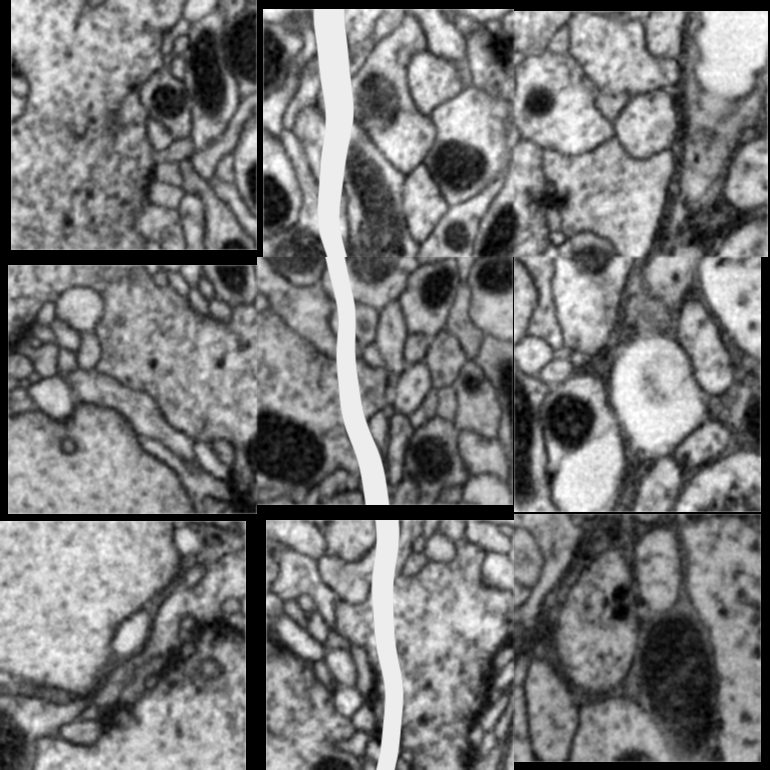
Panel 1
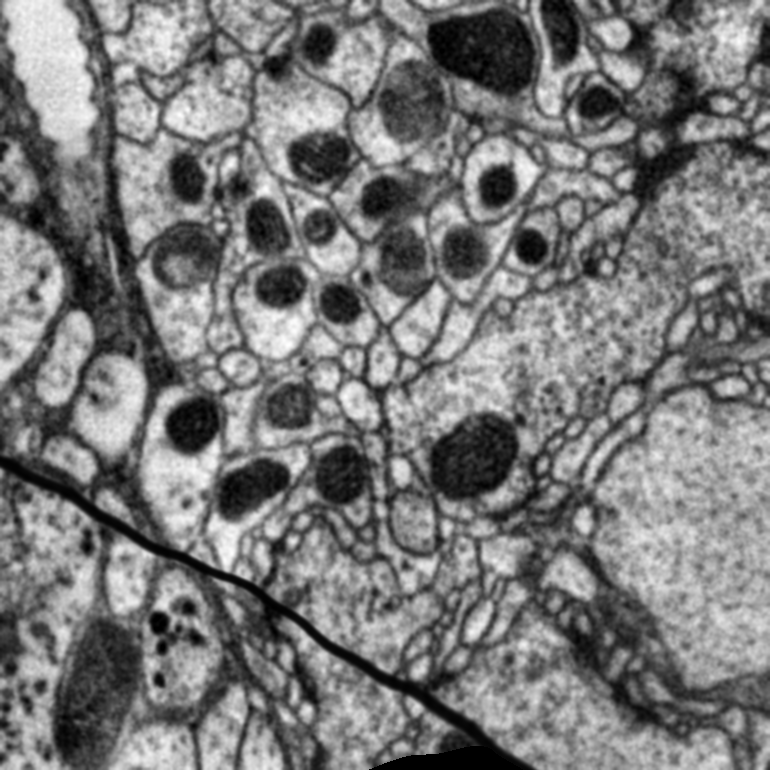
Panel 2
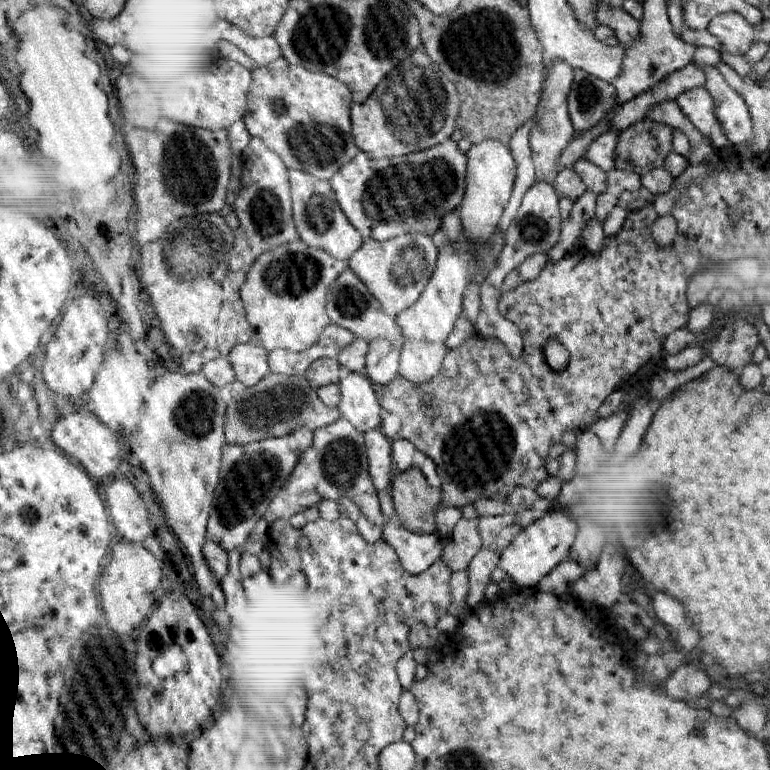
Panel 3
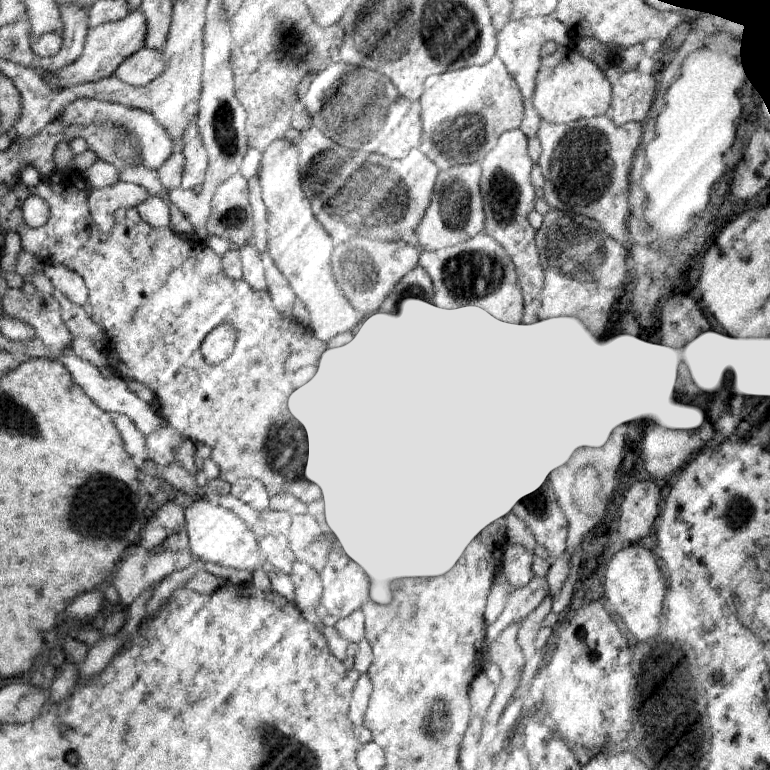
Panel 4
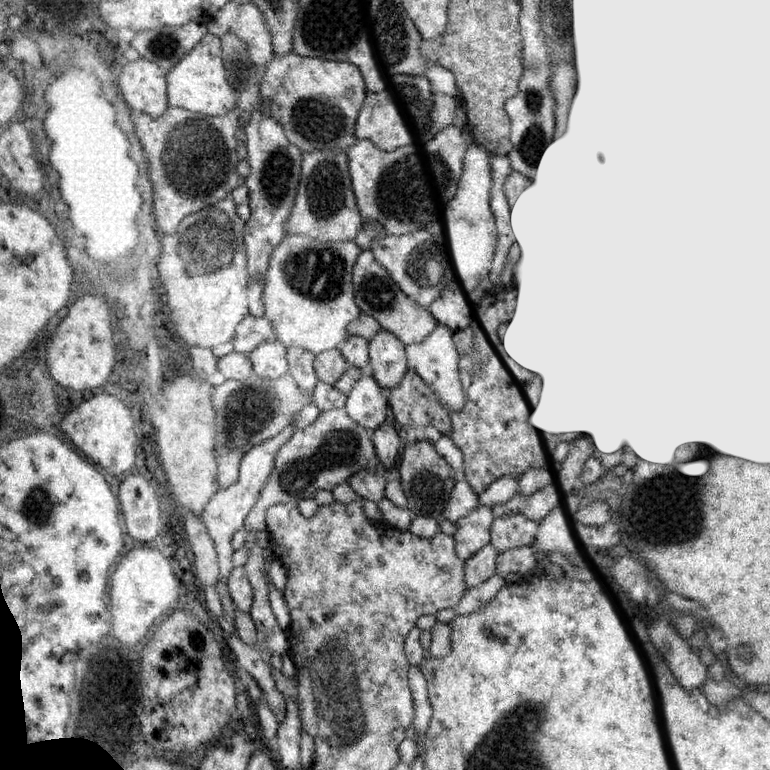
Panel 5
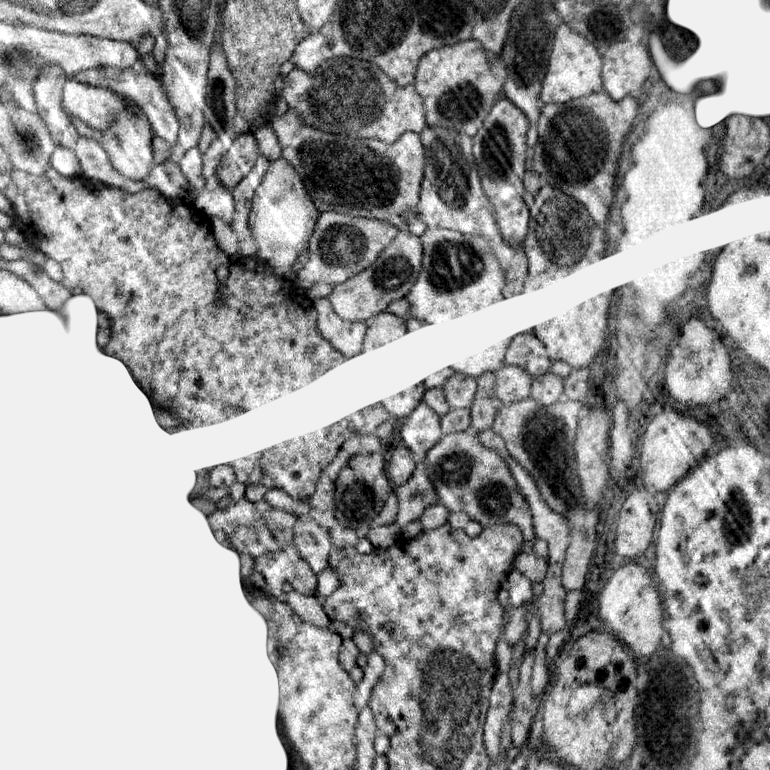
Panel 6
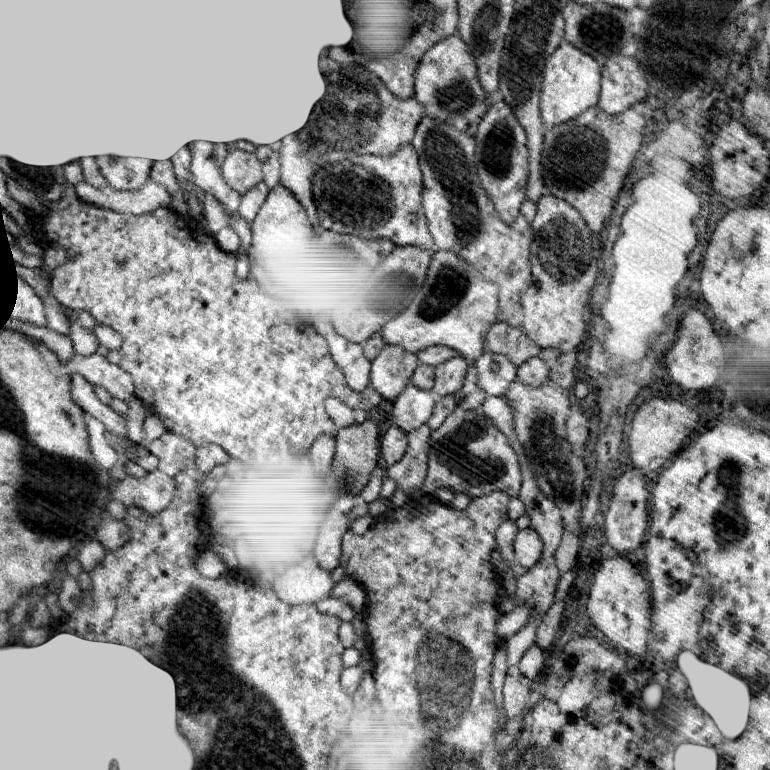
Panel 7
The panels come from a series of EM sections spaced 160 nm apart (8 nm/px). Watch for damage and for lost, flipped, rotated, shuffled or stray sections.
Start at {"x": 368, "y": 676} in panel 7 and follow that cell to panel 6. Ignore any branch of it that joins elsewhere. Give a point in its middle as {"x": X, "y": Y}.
{"x": 366, "y": 731}

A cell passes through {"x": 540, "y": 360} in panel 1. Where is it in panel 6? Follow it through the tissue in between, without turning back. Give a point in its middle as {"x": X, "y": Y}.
{"x": 511, "y": 385}

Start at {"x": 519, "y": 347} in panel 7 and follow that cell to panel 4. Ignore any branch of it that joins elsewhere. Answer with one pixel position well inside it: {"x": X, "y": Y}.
{"x": 507, "y": 196}

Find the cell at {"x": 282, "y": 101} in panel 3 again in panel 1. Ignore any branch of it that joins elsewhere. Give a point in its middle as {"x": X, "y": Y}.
{"x": 470, "y": 149}

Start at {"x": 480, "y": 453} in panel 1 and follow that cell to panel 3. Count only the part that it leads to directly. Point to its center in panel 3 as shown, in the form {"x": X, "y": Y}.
{"x": 251, "y": 475}

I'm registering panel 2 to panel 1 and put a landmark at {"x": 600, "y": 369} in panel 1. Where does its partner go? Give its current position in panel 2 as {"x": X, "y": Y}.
{"x": 166, "y": 380}

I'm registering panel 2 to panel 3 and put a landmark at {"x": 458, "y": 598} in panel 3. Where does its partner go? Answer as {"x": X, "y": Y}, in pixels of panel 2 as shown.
{"x": 451, "y": 609}

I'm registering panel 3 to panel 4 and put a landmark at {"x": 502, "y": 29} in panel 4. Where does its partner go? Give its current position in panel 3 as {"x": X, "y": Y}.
{"x": 267, "y": 29}

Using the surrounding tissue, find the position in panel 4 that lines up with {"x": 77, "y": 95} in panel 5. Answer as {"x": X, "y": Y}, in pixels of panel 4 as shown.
{"x": 699, "y": 98}

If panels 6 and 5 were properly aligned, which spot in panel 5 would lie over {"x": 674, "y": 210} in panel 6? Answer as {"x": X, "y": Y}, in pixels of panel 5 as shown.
{"x": 95, "y": 223}

